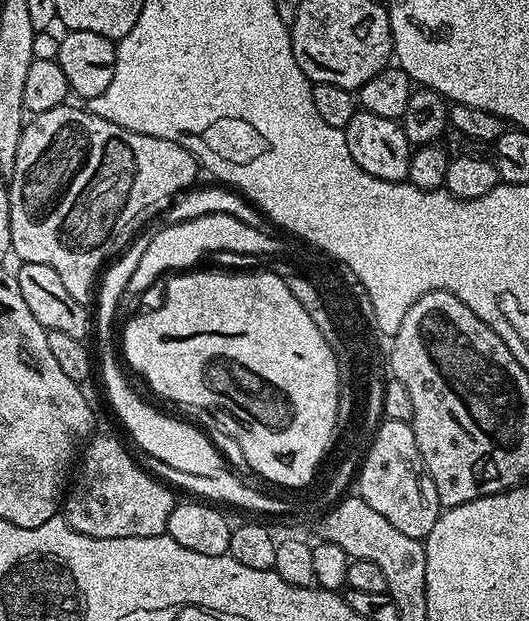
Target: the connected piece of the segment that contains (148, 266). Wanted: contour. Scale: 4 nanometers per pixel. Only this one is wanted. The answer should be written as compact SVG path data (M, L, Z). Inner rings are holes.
M206 214L192 220L164 225L160 231L149 236L150 241L146 246L146 251L122 293L121 306L139 297L149 281L153 280L158 272L162 272L162 269L189 264L198 257L199 253L204 253L207 249L228 248L238 250L238 252L247 252L253 257L265 257L264 255L272 257L279 254L283 250L283 242L280 243L265 231L262 227L248 225L226 214Z

